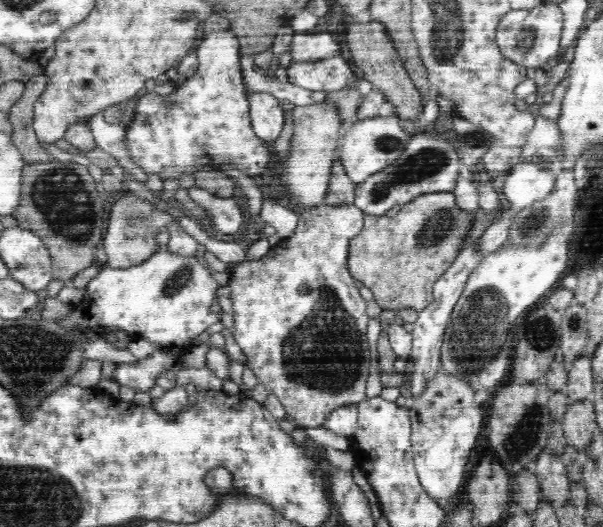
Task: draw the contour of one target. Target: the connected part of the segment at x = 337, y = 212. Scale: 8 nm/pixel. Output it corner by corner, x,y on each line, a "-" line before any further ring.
324,203
322,206
313,207
300,213
296,229
287,240
283,240
277,246
271,247
259,260
244,260
236,264
236,271
232,273
232,277
228,286
231,288
229,298
234,303
234,319
236,319
236,331
234,337
238,341
238,345
242,347
245,354
247,366
250,367
257,376
258,381
270,387
272,393
281,401
287,411
287,417
295,421
298,428
309,428
322,426
325,419
338,407
346,404
356,403
366,400
366,380
370,373
370,346
368,346
368,338
366,338
366,326
370,319
367,313
367,302
361,296
359,289
356,288
356,280
349,272
349,245
353,238
361,233
364,227
365,214
356,204
346,206
328,206

